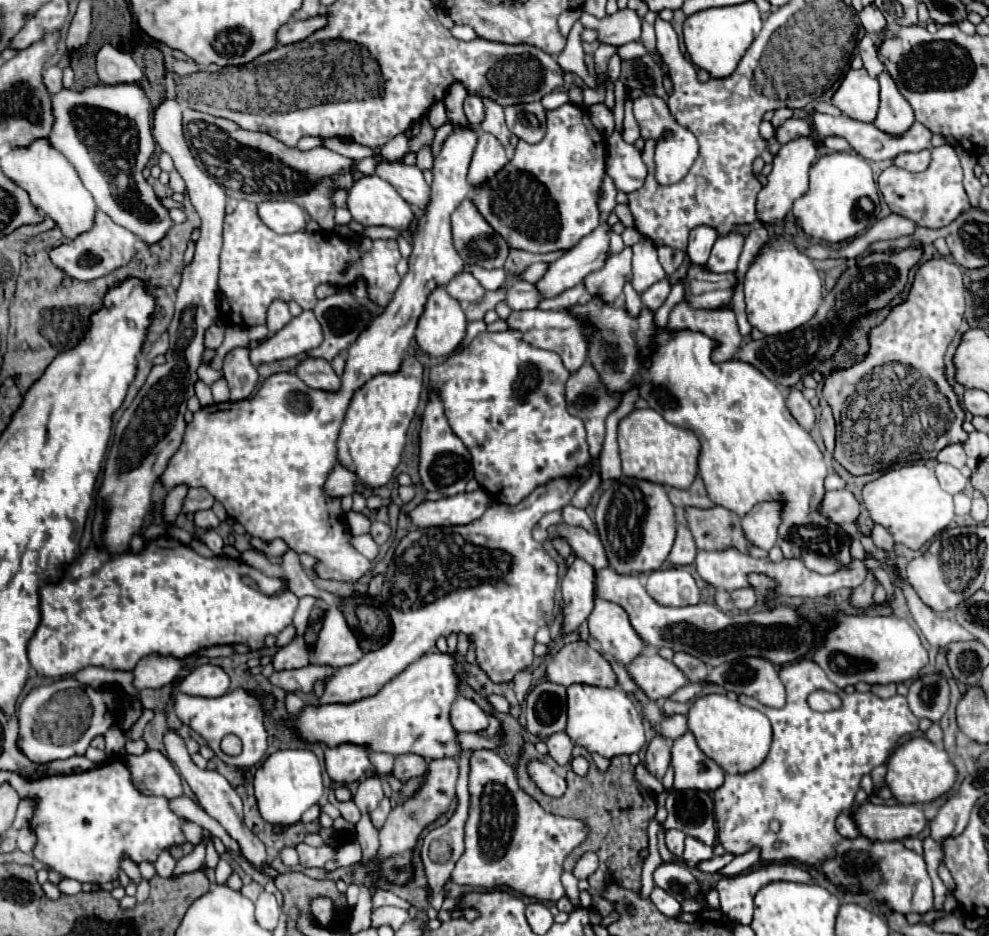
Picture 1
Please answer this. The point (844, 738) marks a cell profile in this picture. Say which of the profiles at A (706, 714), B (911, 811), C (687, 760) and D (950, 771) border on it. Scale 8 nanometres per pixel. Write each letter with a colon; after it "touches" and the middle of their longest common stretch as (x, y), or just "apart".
A: touches (770, 742)
B: touches (879, 840)
C: touches (720, 784)
D: touches (900, 743)

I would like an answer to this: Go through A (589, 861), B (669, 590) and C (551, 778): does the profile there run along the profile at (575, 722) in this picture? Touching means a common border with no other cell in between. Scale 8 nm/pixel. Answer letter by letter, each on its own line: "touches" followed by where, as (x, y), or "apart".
A: apart
B: apart
C: apart

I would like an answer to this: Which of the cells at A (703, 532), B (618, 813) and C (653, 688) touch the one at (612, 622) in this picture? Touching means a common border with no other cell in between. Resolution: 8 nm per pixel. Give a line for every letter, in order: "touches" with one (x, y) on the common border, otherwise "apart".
A: apart
B: apart
C: touches (635, 657)

